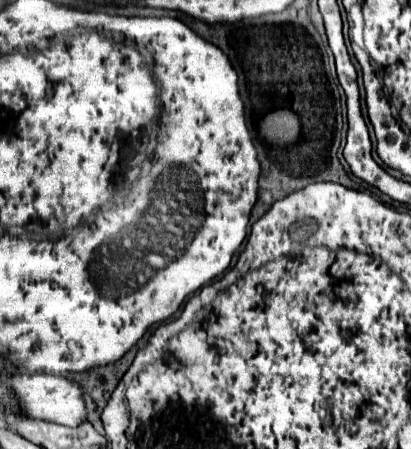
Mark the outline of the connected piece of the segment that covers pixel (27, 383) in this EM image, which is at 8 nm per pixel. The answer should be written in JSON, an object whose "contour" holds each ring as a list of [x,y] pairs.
{"contour":[[[20,374],[12,376],[8,384],[18,394],[20,404],[24,406],[24,412],[32,418],[64,424],[64,426],[76,426],[80,422],[86,422],[86,410],[82,400],[82,390],[76,382],[70,382],[62,376],[50,376],[50,374]]]}

